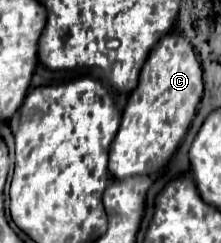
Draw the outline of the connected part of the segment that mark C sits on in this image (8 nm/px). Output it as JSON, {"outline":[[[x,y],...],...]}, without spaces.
{"outline":[[[170,31],[152,47],[152,51],[140,71],[138,87],[128,97],[128,103],[122,113],[120,129],[110,145],[108,171],[116,179],[124,179],[124,177],[132,177],[132,175],[150,175],[150,173],[158,171],[162,165],[166,165],[168,159],[172,157],[172,153],[176,151],[178,143],[186,135],[188,125],[194,119],[196,105],[198,105],[200,97],[202,97],[202,67],[194,53],[194,47],[184,37],[184,33]]]}

